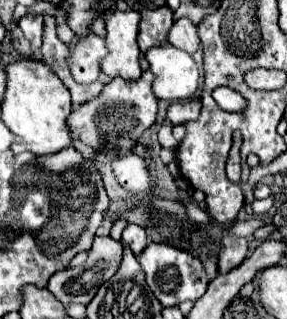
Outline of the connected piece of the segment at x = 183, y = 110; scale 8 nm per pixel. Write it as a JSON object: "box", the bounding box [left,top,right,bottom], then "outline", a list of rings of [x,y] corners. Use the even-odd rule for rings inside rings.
{"box":[167,99,201,125],"outline":[[[189,99],[189,101],[173,101],[167,109],[167,117],[173,125],[183,125],[185,121],[197,119],[201,113],[201,101]]]}

